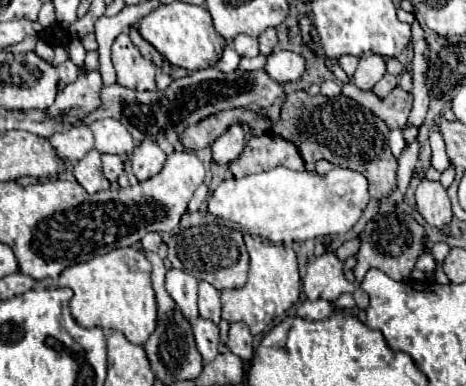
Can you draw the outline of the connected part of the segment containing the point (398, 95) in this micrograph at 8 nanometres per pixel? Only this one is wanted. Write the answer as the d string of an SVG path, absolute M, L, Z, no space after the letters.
M345 83L341 93L355 99L359 105L371 109L379 119L383 119L391 129L399 127L403 129L407 123L407 115L413 107L413 93L403 91L401 87L395 87L387 99L377 99L371 91L359 91L353 83Z

